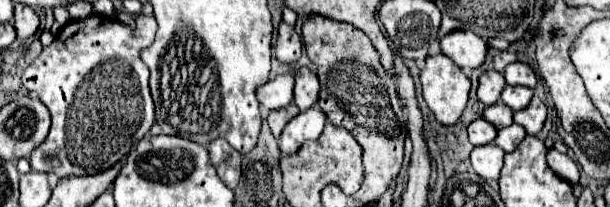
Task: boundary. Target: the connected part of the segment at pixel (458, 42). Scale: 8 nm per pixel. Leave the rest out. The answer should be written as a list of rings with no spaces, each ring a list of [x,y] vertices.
[[[453,31],[441,39],[441,53],[463,71],[473,71],[475,67],[483,65],[487,43],[471,31],[465,31],[463,35],[461,31]]]

